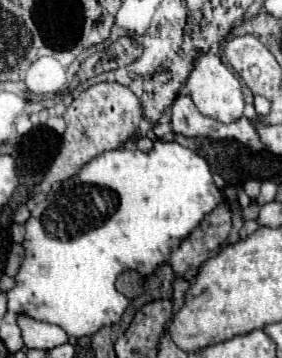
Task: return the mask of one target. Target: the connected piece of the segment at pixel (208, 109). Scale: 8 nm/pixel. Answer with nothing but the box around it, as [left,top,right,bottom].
[187,54,243,122]

